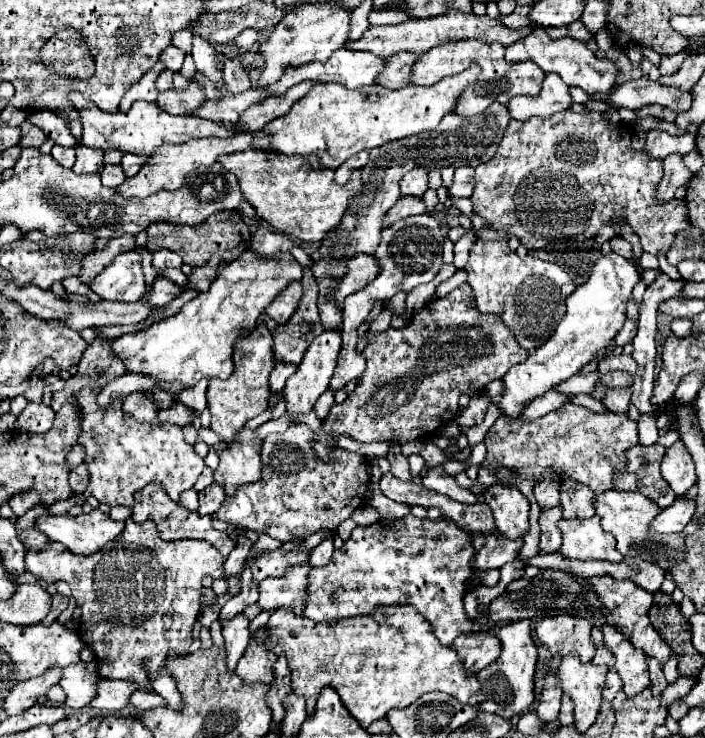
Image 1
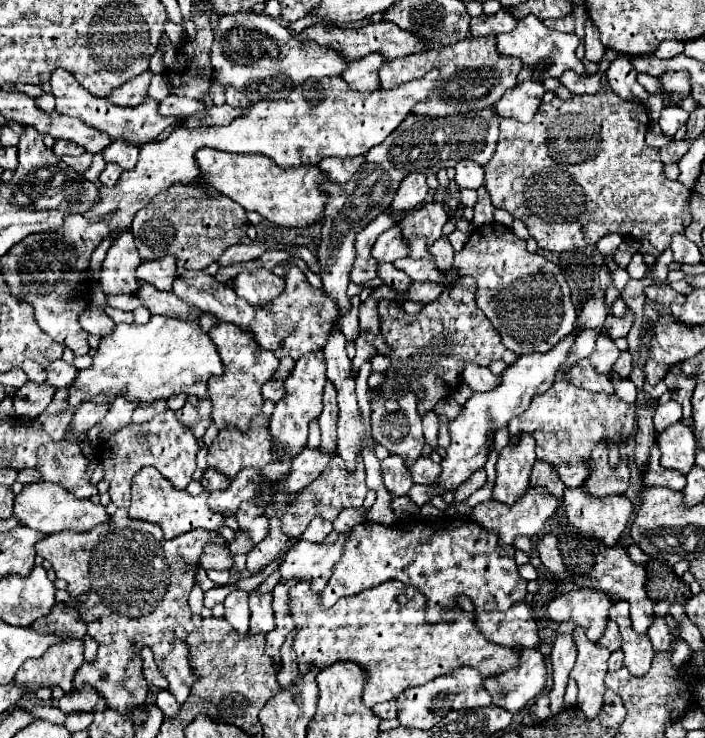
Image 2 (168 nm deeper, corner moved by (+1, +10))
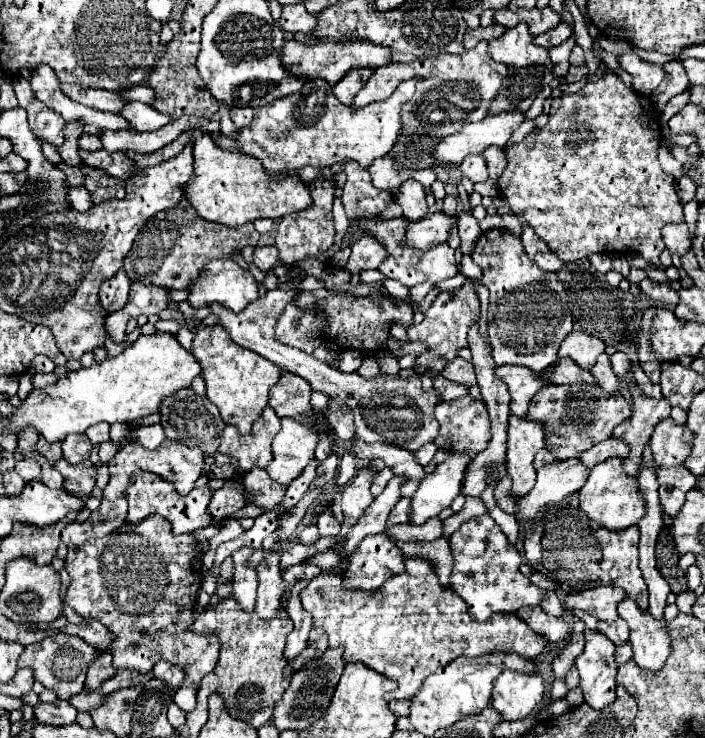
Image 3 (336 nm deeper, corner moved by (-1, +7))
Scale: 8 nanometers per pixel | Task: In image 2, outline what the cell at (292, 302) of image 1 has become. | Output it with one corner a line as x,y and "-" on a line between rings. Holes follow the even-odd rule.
267,269
259,271
241,271
233,279
233,289
239,297
251,301
253,305
263,305
269,299
277,297
285,289
285,281

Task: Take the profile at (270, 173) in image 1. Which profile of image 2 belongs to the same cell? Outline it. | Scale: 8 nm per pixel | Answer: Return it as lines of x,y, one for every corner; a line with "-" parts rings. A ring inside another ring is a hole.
201,147
195,153
195,161
201,169
201,175
213,189
239,203
245,211
255,211
275,225
307,227
315,223
323,213
327,195
323,195
317,185
319,181
325,181
327,175
315,165
283,169
259,153
237,155
209,147

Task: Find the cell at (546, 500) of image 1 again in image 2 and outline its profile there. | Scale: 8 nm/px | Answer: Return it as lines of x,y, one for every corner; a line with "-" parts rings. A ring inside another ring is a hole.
583,459
583,461
577,461
577,465
557,465
557,471
565,487
579,487
587,479
589,465
591,465
591,459

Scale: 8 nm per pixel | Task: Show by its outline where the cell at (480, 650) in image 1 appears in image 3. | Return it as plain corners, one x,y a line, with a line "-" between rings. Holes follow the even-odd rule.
527,606
527,608
519,608
517,616
521,616
521,620
533,628
533,632
541,634
547,642
561,642
567,638
567,634
571,632
569,624
563,618
555,618
545,614
539,606

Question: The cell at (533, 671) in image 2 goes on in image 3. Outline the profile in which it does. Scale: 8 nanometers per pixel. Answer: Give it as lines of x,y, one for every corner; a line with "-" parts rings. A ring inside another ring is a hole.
505,670
495,680
491,706
497,708
497,712
501,712
503,720
523,720
523,718
527,718
537,708
537,704
543,702
543,692
545,692
545,686
543,686
543,678
541,678
539,672
521,674
521,672

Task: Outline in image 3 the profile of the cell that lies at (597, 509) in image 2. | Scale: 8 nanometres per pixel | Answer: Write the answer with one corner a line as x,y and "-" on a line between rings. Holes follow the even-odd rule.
609,458
605,462
597,464
589,472
583,488
579,490
579,500
581,500
579,508
587,514
587,518
591,518
593,522
597,522
609,530
625,530
625,528
637,524
645,514
645,506
639,496
637,480
633,476
625,476
625,472
621,472
619,458

